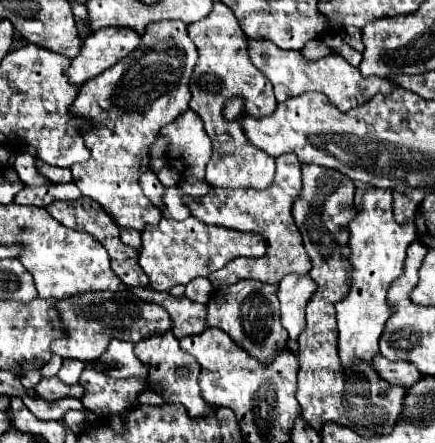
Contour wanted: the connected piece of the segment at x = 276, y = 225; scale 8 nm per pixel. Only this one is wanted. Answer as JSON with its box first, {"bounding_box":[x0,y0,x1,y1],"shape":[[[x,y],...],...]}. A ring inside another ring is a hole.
{"bounding_box":[185,155,311,289],"shape":[[[281,155],[275,161],[277,161],[275,181],[271,187],[267,187],[267,191],[255,191],[255,189],[231,191],[231,189],[211,187],[209,193],[201,201],[193,201],[193,199],[185,197],[193,217],[197,217],[209,225],[217,225],[217,227],[225,227],[225,229],[259,233],[267,243],[267,253],[263,257],[259,257],[259,259],[239,257],[235,261],[229,261],[223,269],[211,273],[209,281],[215,289],[233,285],[241,279],[257,279],[263,283],[277,285],[287,273],[307,275],[311,269],[311,261],[309,261],[303,241],[301,241],[301,233],[295,227],[293,215],[291,215],[291,205],[293,205],[295,197],[301,193],[301,163],[295,155]]]}

